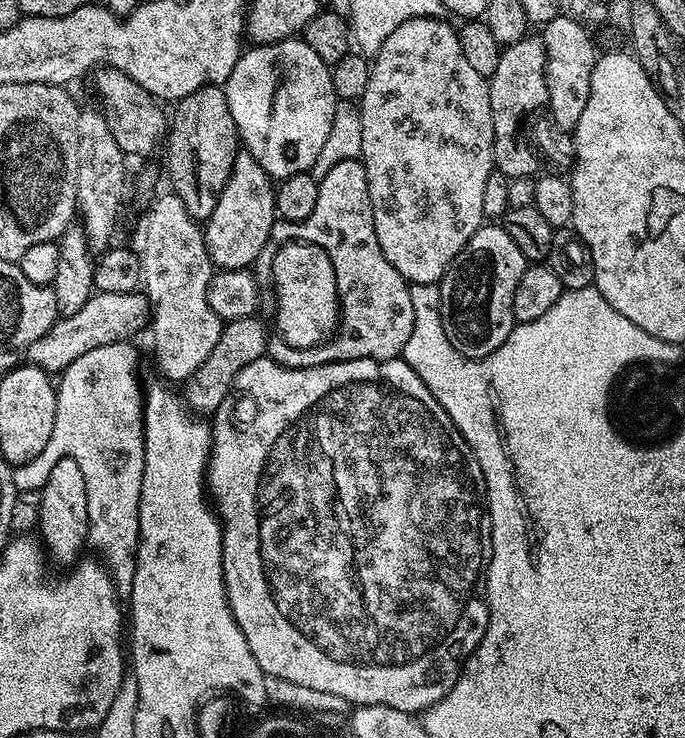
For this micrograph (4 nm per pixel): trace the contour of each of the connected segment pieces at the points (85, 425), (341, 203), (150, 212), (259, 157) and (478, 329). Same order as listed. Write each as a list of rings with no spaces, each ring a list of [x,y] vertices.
[[[119,340],[106,346],[97,346],[94,350],[74,358],[70,366],[59,373],[56,384],[56,409],[54,410],[54,430],[50,433],[50,442],[46,450],[30,462],[13,467],[12,481],[17,493],[39,493],[54,462],[69,456],[78,462],[82,469],[82,478],[86,478],[86,502],[88,503],[88,539],[87,543],[96,547],[99,557],[109,574],[124,574],[125,559],[128,557],[128,538],[140,536],[138,506],[142,494],[142,470],[144,469],[144,394],[140,376],[136,367],[140,356],[131,348],[131,343]]]
[[[359,159],[338,162],[330,169],[320,179],[314,214],[299,223],[280,220],[274,236],[280,242],[306,240],[330,254],[340,295],[340,322],[331,339],[317,348],[290,346],[279,334],[269,335],[267,355],[271,359],[287,368],[317,368],[343,360],[391,360],[403,353],[410,330],[414,330],[414,302],[410,302],[408,281],[386,262],[378,246],[366,170]]]
[[[165,190],[140,216],[136,224],[136,233],[132,240],[136,243],[136,252],[140,255],[140,276],[144,279],[150,305],[150,333],[152,348],[156,351],[156,360],[160,363],[160,372],[165,381],[183,382],[189,380],[210,358],[210,350],[218,346],[218,338],[224,333],[225,321],[214,312],[208,301],[208,284],[212,281],[214,265],[206,250],[203,227],[191,216],[175,192]]]
[[[302,38],[279,40],[267,46],[252,46],[238,58],[230,78],[223,84],[230,114],[234,114],[234,126],[239,143],[251,153],[258,166],[266,170],[273,181],[279,182],[299,172],[311,172],[318,154],[330,134],[330,122],[334,122],[334,110],[338,103],[332,85],[332,69],[322,58],[308,48]]]
[[[485,223],[466,242],[456,263],[448,269],[438,285],[440,321],[446,338],[466,358],[481,360],[498,350],[512,332],[514,318],[514,290],[528,269],[522,250],[514,246],[510,234],[502,226]]]

